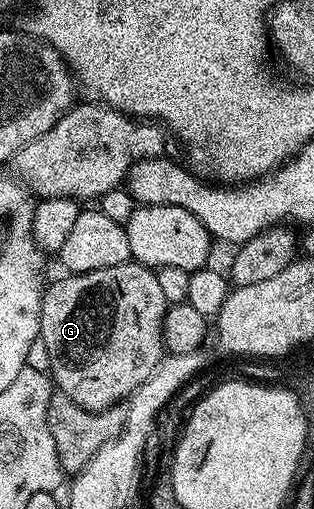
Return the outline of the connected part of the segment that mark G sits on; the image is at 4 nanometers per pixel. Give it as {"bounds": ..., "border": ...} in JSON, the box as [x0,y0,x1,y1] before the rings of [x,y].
{"bounds":[40,260,170,410],"border":[[[135,260],[114,264],[114,268],[98,268],[85,274],[68,274],[57,282],[47,283],[40,305],[40,336],[48,353],[47,373],[55,389],[83,410],[109,410],[123,403],[142,384],[154,364],[166,354],[164,348],[164,313],[170,303],[162,296],[156,270]]]}

